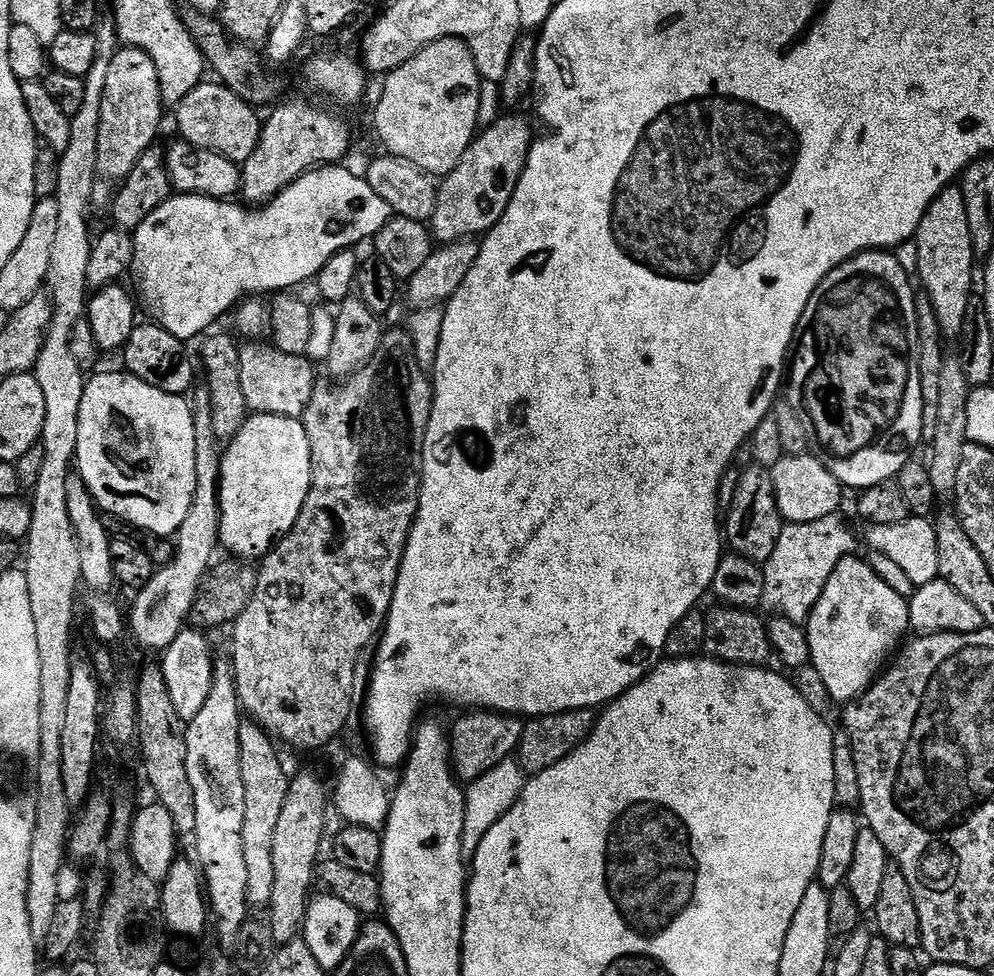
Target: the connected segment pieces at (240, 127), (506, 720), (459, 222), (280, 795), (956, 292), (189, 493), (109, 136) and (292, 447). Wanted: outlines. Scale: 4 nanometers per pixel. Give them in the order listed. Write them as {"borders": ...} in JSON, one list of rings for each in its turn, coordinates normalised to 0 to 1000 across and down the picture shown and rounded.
{"borders":[[[[220,84],[200,86],[181,107],[176,108],[177,131],[181,134],[180,142],[197,152],[206,152],[215,158],[223,158],[223,162],[231,162],[231,166],[242,170],[249,165],[252,158],[262,144],[264,119],[249,103],[244,102],[235,92]]],[[[471,727],[453,742],[453,778],[455,789],[464,800],[474,801],[497,789],[501,781],[509,781],[520,774],[528,739],[507,730]]],[[[523,117],[504,118],[498,127],[486,132],[465,158],[461,170],[442,185],[433,237],[444,251],[486,243],[509,219],[537,142],[534,129],[519,118]]],[[[257,740],[242,741],[239,748],[239,781],[243,785],[243,806],[247,808],[247,842],[243,846],[243,871],[247,878],[247,916],[251,927],[269,928],[276,917],[276,850],[280,846],[280,838],[284,834],[284,825],[288,823],[288,809],[292,791],[286,788],[282,775],[278,772],[279,763],[261,742]]],[[[964,191],[949,193],[936,207],[920,243],[922,275],[926,278],[928,297],[940,309],[940,322],[951,345],[965,345],[971,329],[973,309],[980,302],[978,278],[984,263],[976,248],[976,227],[972,223],[972,203]]],[[[128,380],[105,381],[102,385],[97,385],[88,390],[82,404],[82,420],[78,420],[78,457],[76,458],[75,483],[85,492],[85,497],[91,502],[94,512],[110,530],[118,529],[121,533],[126,533],[129,537],[134,537],[137,541],[142,541],[145,545],[154,545],[157,549],[176,550],[180,545],[183,535],[187,535],[187,527],[191,524],[191,514],[195,514],[195,502],[197,501],[197,491],[195,490],[195,428],[193,427],[194,417],[185,406],[167,404],[167,400],[159,400],[147,391],[143,391],[137,385]]],[[[118,48],[115,59],[111,64],[111,73],[107,76],[107,92],[103,92],[103,121],[99,125],[97,178],[102,185],[123,186],[131,178],[131,174],[139,170],[139,162],[143,162],[143,158],[147,158],[147,154],[158,147],[157,138],[161,135],[165,114],[167,108],[159,84],[159,71],[155,69],[151,55],[147,55],[142,49]]],[[[254,424],[243,441],[228,452],[221,468],[221,557],[226,567],[251,576],[261,575],[274,565],[300,535],[308,506],[314,497],[314,462],[305,429],[296,426]]]]}

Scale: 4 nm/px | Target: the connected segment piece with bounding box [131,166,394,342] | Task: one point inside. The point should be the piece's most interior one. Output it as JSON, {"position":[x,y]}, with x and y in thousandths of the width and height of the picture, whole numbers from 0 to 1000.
{"position":[195,263]}

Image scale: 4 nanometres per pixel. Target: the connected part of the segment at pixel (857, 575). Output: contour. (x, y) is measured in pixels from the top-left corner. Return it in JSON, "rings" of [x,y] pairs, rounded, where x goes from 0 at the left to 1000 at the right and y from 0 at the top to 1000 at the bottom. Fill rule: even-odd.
{"rings":[[[858,568],[843,576],[839,588],[835,588],[835,596],[831,596],[831,605],[827,605],[827,613],[823,613],[811,640],[817,680],[823,686],[823,691],[827,691],[827,699],[831,699],[831,707],[835,707],[838,718],[841,719],[865,716],[890,683],[889,675],[902,667],[903,661],[915,648],[911,612],[899,609],[899,605],[895,605],[895,600],[891,600],[891,596],[887,596],[887,592],[879,588],[872,573],[865,571],[864,574],[863,571],[864,569]]]}

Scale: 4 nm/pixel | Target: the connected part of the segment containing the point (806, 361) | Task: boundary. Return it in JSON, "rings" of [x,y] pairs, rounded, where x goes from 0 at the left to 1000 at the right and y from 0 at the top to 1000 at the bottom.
{"rings":[[[878,256],[875,258],[865,258],[862,262],[856,262],[849,270],[843,272],[839,278],[832,283],[831,286],[823,293],[823,297],[819,297],[819,301],[815,305],[815,309],[811,314],[811,318],[807,322],[807,326],[803,330],[801,335],[801,341],[797,347],[797,356],[795,358],[795,384],[791,389],[791,409],[797,414],[799,421],[803,424],[804,431],[807,432],[808,440],[811,441],[811,445],[814,447],[816,454],[822,459],[825,458],[828,464],[828,473],[830,477],[835,482],[835,486],[839,486],[839,490],[845,493],[846,497],[850,501],[861,500],[860,502],[868,502],[871,500],[878,500],[880,496],[894,495],[901,487],[907,482],[907,477],[911,477],[911,473],[919,466],[918,463],[925,457],[926,451],[930,447],[930,417],[928,416],[928,391],[924,391],[924,326],[922,325],[922,301],[923,296],[918,295],[918,287],[913,284],[911,276],[905,272],[905,266],[893,256]]]}

